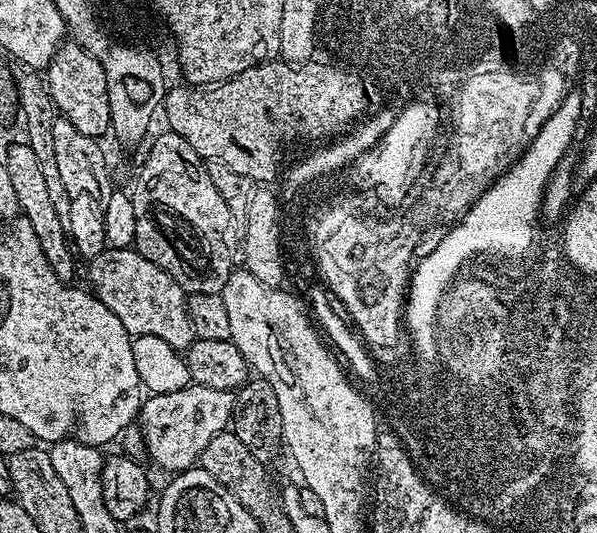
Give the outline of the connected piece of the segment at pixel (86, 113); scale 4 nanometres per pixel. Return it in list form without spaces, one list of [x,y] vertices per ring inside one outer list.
[[[73,41],[63,42],[44,71],[45,85],[54,101],[57,114],[72,121],[80,133],[101,140],[109,132],[108,88],[100,61]]]

